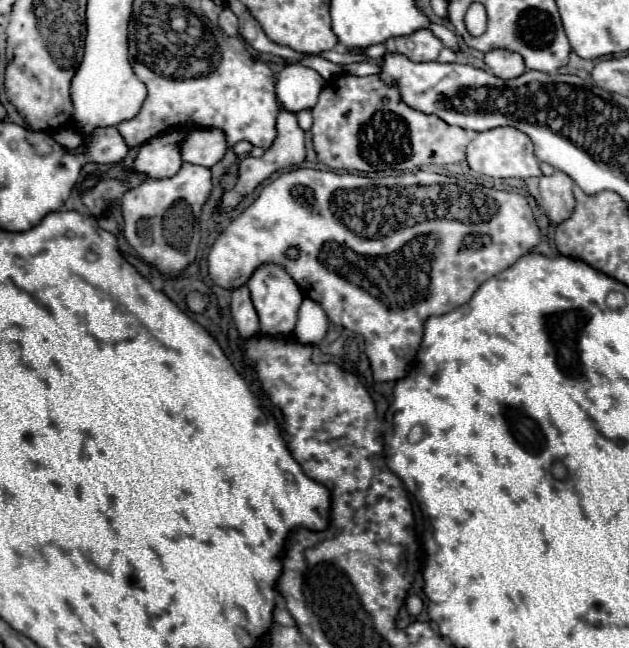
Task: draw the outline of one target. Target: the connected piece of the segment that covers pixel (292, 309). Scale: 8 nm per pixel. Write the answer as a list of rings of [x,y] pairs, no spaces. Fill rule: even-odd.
[[[264,264],[252,274],[252,278],[246,286],[250,288],[250,296],[252,296],[254,308],[260,318],[260,334],[272,336],[272,338],[290,336],[294,332],[296,320],[298,320],[298,308],[304,300],[304,292],[298,290],[296,282],[280,266]]]

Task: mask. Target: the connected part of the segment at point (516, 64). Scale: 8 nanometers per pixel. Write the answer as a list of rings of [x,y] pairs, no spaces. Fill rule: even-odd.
[[[504,48],[498,50],[490,50],[484,54],[484,62],[490,68],[490,72],[502,80],[510,80],[516,78],[520,74],[526,72],[526,66],[522,62],[522,56]]]

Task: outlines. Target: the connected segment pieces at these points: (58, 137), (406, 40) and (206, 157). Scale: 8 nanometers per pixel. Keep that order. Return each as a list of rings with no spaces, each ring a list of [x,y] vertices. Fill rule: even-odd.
[[[66,128],[66,130],[56,130],[52,136],[54,136],[54,140],[56,140],[62,148],[66,148],[66,150],[78,150],[78,136],[80,136],[78,132]]]
[[[418,30],[410,36],[396,38],[396,52],[408,56],[414,62],[432,62],[438,60],[442,42],[434,38],[428,30]]]
[[[192,130],[186,138],[180,140],[182,160],[206,168],[214,166],[222,158],[226,148],[228,144],[220,130]]]

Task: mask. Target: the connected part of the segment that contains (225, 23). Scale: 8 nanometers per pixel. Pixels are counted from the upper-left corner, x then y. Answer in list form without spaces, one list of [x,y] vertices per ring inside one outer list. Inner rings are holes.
[[[224,8],[220,14],[220,26],[228,36],[238,36],[238,18],[230,8]]]

